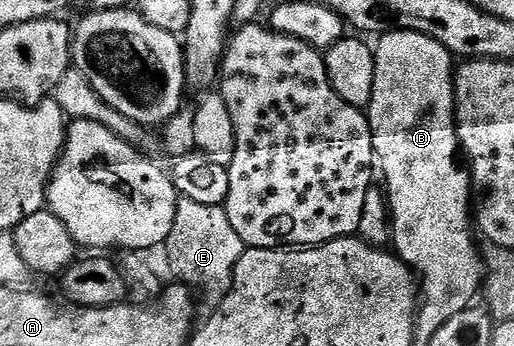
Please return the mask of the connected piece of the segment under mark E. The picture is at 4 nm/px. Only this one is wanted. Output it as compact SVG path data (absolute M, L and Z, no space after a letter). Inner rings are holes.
M180 197L176 203L174 227L166 242L168 265L173 278L187 283L204 300L208 311L215 310L232 286L232 276L238 259L246 246L238 231L230 227L226 211L218 205L194 203L194 199ZM200 292L200 293L199 293Z

